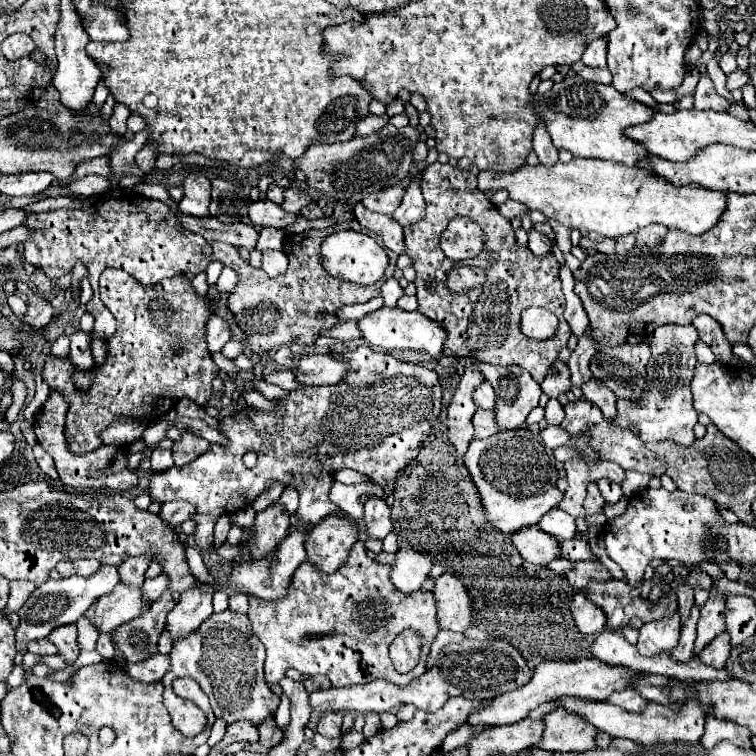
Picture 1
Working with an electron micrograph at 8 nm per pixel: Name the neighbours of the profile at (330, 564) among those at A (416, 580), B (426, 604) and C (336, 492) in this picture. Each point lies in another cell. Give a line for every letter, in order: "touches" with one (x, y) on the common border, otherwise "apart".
A: apart
B: touches (337, 569)
C: touches (351, 519)

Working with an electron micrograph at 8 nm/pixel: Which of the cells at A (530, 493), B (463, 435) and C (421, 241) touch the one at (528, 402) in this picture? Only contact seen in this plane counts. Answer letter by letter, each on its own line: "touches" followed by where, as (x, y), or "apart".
A: touches (510, 429)
B: touches (477, 370)
C: touches (503, 366)

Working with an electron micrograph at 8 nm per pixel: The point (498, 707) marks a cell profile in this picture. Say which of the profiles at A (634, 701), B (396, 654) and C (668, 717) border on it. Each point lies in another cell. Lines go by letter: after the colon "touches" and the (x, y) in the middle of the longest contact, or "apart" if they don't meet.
A: touches (618, 690)
B: apart
C: touches (580, 697)

